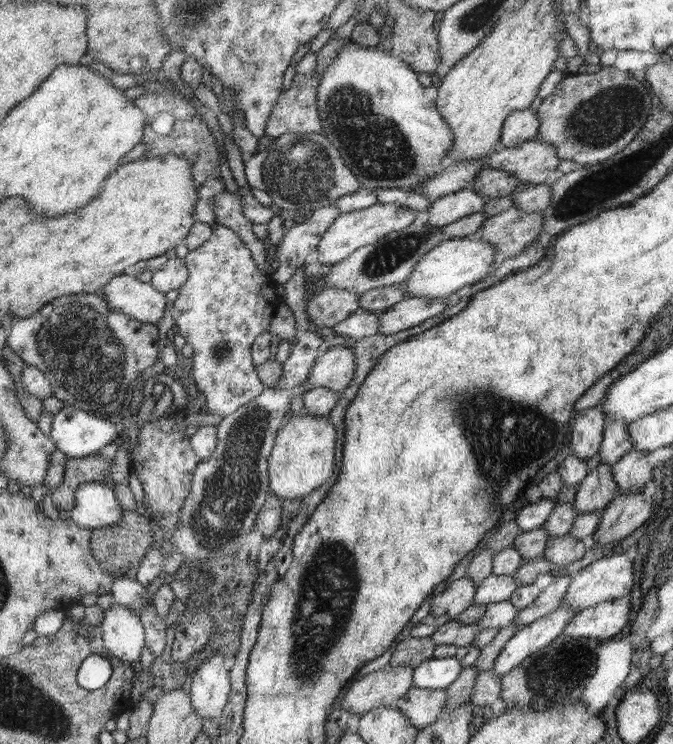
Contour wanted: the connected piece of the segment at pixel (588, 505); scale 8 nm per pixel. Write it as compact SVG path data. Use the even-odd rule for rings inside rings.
M600 463L587 474L587 478L576 486L572 504L578 513L603 511L610 501L619 494L613 474L612 464Z

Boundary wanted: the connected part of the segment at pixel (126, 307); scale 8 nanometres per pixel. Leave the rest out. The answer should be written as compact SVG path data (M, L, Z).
M130 272L115 276L106 287L101 288L101 292L112 309L155 325L162 318L166 304L169 304L166 293L136 279Z

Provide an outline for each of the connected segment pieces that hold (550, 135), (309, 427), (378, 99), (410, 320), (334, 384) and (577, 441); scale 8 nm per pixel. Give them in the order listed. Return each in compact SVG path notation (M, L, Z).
M604 66L593 74L568 74L557 84L556 90L536 108L540 128L534 140L554 145L560 161L572 161L584 167L604 162L616 155L616 152L623 151L643 130L651 116L651 100L652 90L647 83L616 67Z
M296 414L276 435L269 464L272 492L281 500L297 500L318 490L335 473L336 429L327 416Z
M348 39L326 68L317 97L323 136L332 142L344 163L366 189L381 191L383 188L396 188L423 193L423 184L439 174L440 163L448 157L456 140L451 126L436 110L434 99L424 98L424 86L418 82L411 65L376 47L361 46Z
M406 296L379 315L379 334L388 336L421 325L426 320L442 314L448 304L447 298L424 298Z
M334 346L319 356L303 382L308 391L321 386L336 393L342 393L355 376L358 357L354 348Z
M602 406L582 408L576 420L572 421L572 436L569 436L571 452L584 459L600 452L606 422Z

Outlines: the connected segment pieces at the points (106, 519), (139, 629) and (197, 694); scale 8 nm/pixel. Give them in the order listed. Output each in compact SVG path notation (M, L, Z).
M104 481L83 482L77 486L73 499L71 519L85 529L114 526L124 512L114 490Z
M114 604L109 610L104 610L104 619L99 628L102 629L104 644L112 658L130 664L140 660L145 646L145 631L137 611Z
M214 655L192 673L190 698L197 713L219 722L231 691L230 670L223 655Z

